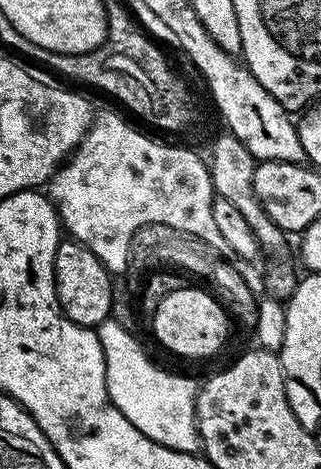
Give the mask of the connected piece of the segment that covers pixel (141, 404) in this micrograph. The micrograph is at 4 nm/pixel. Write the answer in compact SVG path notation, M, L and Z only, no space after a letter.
M110 318L96 329L97 336L103 346L105 355L105 381L109 391L109 400L117 407L147 438L167 446L171 450L180 452L196 453L201 448L201 436L197 432L197 393L199 391L198 381L193 381L189 376L176 376L165 368L149 361L147 353L141 349L141 344L121 324L116 324L116 319Z

